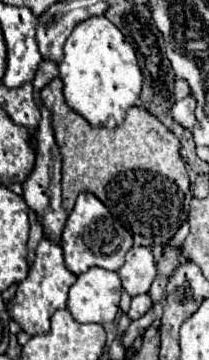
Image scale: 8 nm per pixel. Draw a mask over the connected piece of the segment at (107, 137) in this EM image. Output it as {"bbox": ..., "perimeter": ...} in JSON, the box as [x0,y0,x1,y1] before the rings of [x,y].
{"bbox":[40,77,192,245],"perimeter":[[[58,77],[40,91],[40,97],[50,111],[54,139],[62,155],[62,207],[70,213],[78,193],[92,193],[132,231],[134,245],[166,245],[188,219],[192,199],[178,139],[154,115],[136,105],[120,127],[92,127],[66,105]]]}

